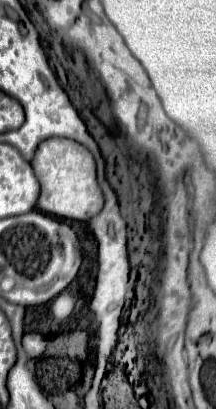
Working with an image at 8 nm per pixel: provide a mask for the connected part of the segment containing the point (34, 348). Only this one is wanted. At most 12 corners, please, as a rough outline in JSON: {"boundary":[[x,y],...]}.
{"boundary":[[27,333],[23,347],[29,357],[41,357],[47,339],[39,333]]}

